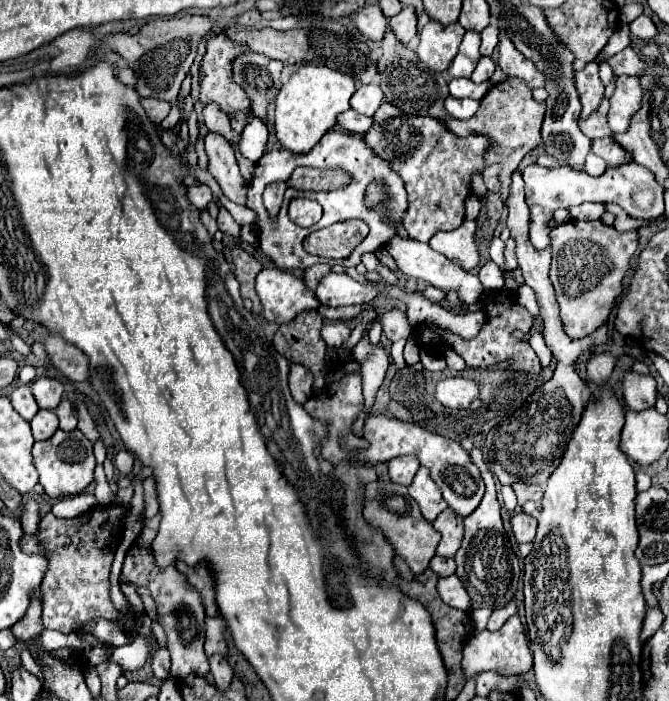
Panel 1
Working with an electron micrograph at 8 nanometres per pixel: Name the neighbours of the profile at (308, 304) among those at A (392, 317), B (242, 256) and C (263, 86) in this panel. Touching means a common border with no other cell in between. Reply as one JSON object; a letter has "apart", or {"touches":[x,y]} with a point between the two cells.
{"A":"apart","B":{"touches":[256,291]},"C":"apart"}

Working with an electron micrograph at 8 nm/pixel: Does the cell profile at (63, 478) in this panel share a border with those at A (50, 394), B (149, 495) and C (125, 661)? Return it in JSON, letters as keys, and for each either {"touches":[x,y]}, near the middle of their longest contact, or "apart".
{"A":"apart","B":"apart","C":"apart"}

